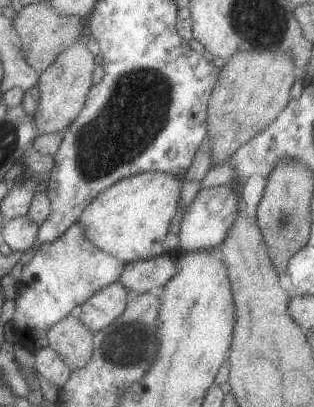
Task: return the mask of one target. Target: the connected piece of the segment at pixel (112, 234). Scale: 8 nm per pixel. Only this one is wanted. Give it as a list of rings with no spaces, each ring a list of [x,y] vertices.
[[[148,171],[123,179],[102,193],[82,215],[90,241],[102,251],[116,255],[126,264],[158,257],[167,253],[164,240],[172,229],[172,221],[183,203],[184,183],[180,176]]]

